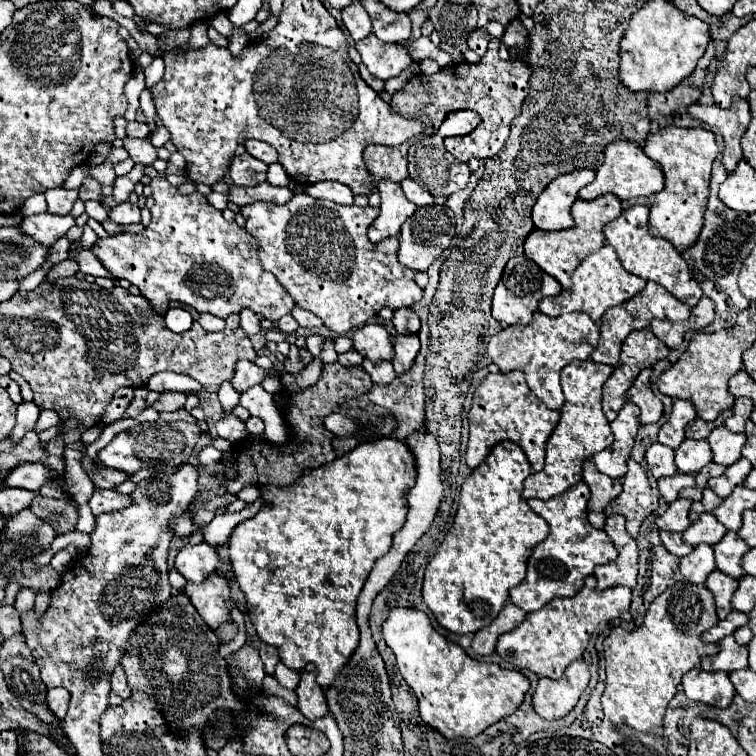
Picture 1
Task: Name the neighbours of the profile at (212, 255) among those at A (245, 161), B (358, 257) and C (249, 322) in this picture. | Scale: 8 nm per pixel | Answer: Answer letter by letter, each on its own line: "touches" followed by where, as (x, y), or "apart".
A: apart
B: touches (266, 269)
C: touches (249, 309)

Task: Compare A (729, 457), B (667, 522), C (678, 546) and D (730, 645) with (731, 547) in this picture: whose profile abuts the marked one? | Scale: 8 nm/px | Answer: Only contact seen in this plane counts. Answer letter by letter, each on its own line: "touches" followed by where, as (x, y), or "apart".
A: apart
B: apart
C: apart
D: apart

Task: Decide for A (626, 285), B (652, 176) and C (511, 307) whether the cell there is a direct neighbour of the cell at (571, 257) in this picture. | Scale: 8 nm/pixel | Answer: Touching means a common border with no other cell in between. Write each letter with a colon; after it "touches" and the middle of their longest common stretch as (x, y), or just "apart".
A: touches (579, 264)
B: touches (600, 195)
C: touches (543, 270)

